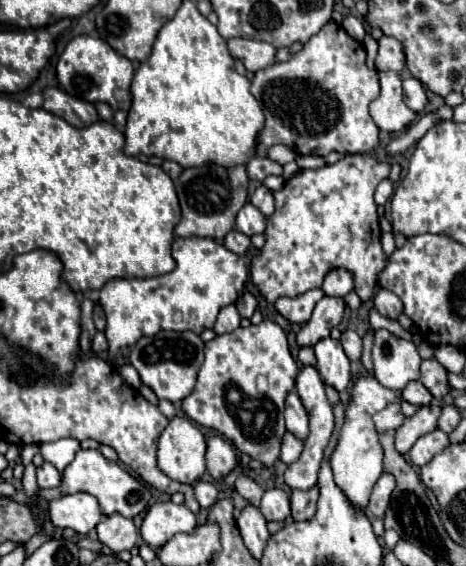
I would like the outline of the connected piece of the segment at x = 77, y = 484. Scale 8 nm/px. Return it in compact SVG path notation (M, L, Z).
M79 450L75 454L75 460L61 474L61 492L63 494L75 494L75 492L93 494L99 500L99 508L105 516L121 514L125 518L133 518L133 516L145 512L147 504L151 500L151 492L143 482L133 478L117 462L105 460L99 450Z

